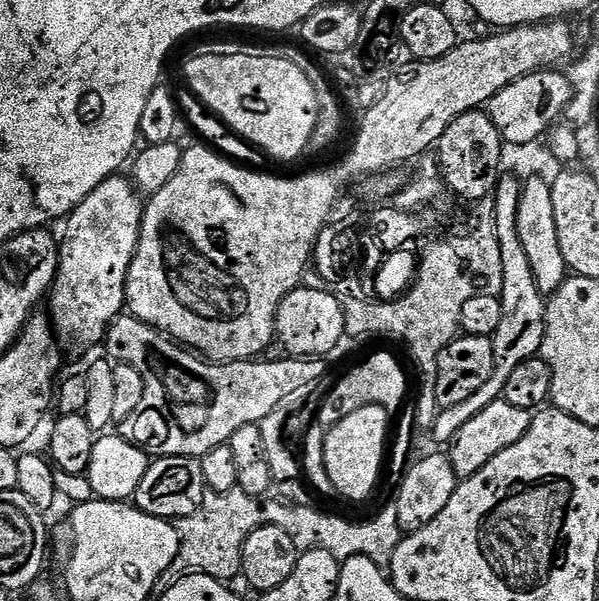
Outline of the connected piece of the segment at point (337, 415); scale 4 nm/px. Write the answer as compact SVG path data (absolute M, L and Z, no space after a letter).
M373 353L362 365L357 365L354 369L349 369L333 386L329 389L329 394L325 397L325 402L321 405L321 410L317 413L317 422L312 422L312 430L319 435L327 434L339 419L347 419L347 415L352 415L359 411L359 407L368 405L381 405L390 411L396 411L405 401L405 391L409 381L405 378L405 369L397 362L397 357L393 353Z

